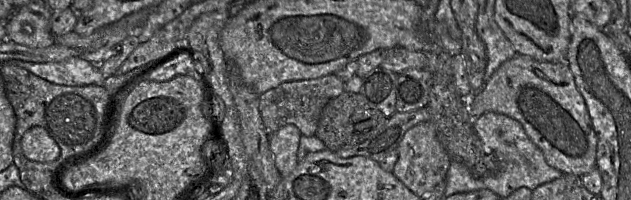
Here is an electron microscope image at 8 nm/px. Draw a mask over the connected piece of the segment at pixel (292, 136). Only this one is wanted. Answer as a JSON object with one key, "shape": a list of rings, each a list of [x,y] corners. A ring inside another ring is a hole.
{"shape":[[[285,125],[270,135],[270,148],[282,178],[289,176],[299,163],[301,137],[302,133],[295,125]]]}

